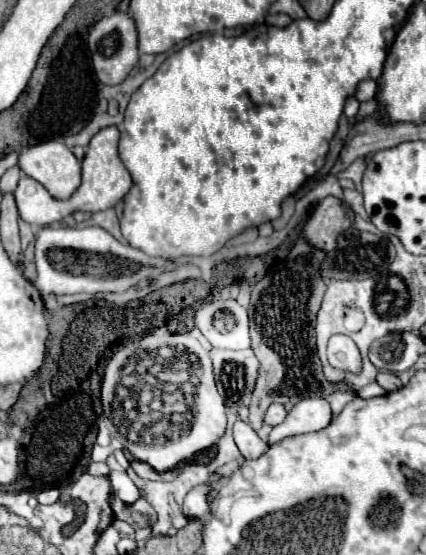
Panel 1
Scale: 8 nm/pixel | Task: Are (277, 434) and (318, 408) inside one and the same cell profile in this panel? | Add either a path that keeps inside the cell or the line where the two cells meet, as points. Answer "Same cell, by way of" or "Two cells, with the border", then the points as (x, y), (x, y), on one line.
Same cell, by way of (301, 424)

